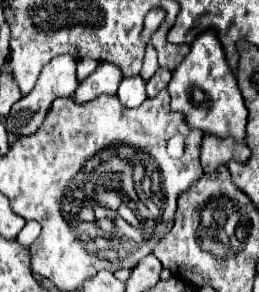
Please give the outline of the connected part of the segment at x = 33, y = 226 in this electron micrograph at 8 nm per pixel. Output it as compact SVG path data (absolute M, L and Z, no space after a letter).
M28 221L28 223L24 225L24 229L20 231L20 235L18 235L18 243L20 243L22 247L30 247L30 245L36 241L38 235L40 235L40 225L38 225L36 221Z

